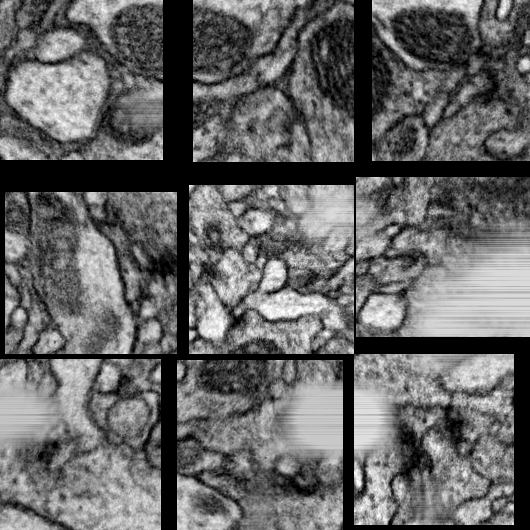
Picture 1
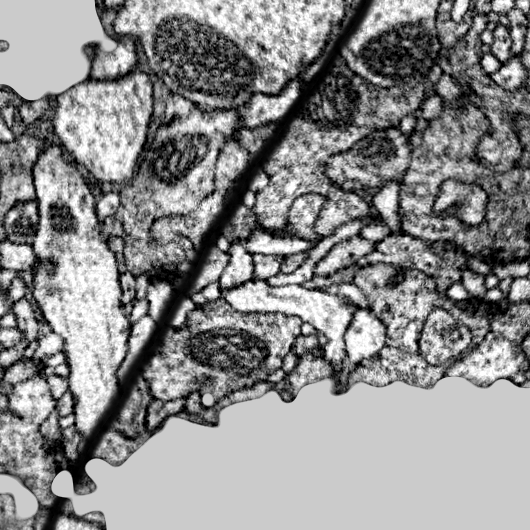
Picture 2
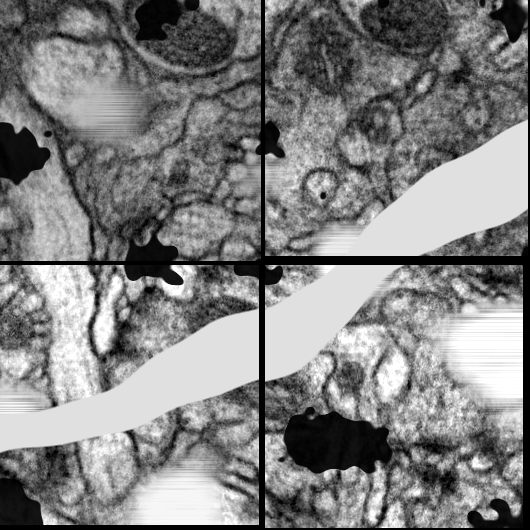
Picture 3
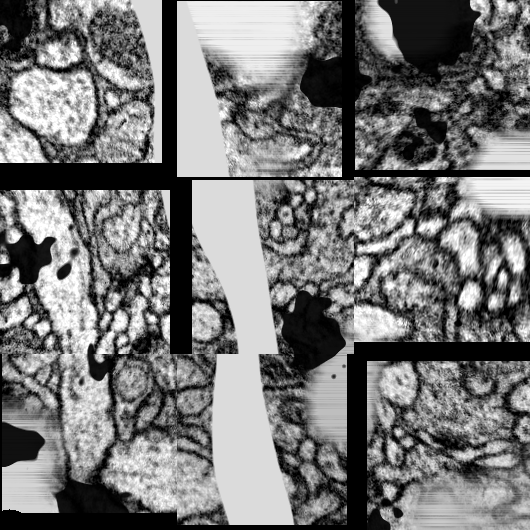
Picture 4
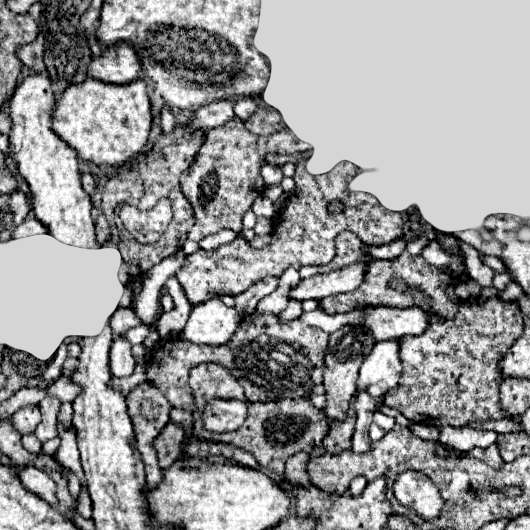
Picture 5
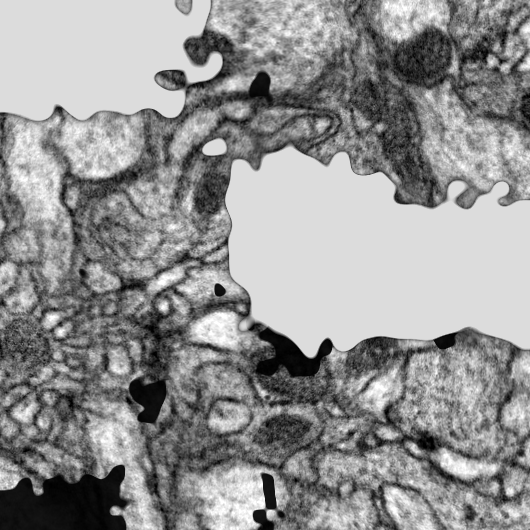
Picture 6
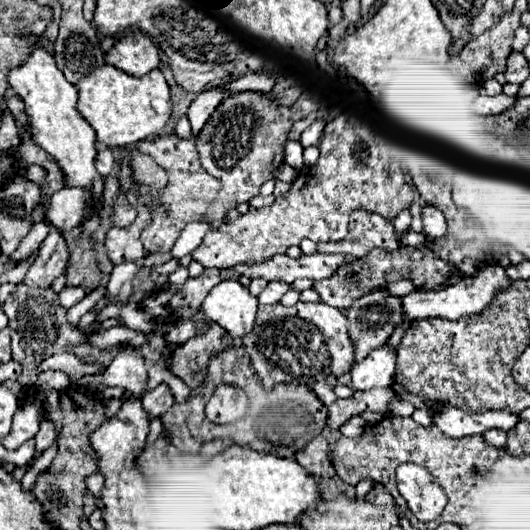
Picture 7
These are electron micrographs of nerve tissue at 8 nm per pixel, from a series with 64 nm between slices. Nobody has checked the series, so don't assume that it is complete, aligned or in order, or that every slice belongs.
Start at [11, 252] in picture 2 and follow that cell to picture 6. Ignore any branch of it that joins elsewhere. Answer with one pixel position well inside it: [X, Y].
[24, 247]

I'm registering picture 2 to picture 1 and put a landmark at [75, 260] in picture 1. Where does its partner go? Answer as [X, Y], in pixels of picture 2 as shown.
[74, 271]

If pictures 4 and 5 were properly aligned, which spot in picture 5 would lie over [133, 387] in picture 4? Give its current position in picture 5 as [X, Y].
[150, 414]

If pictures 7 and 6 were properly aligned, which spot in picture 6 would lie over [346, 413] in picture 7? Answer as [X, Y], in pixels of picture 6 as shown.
[337, 430]

